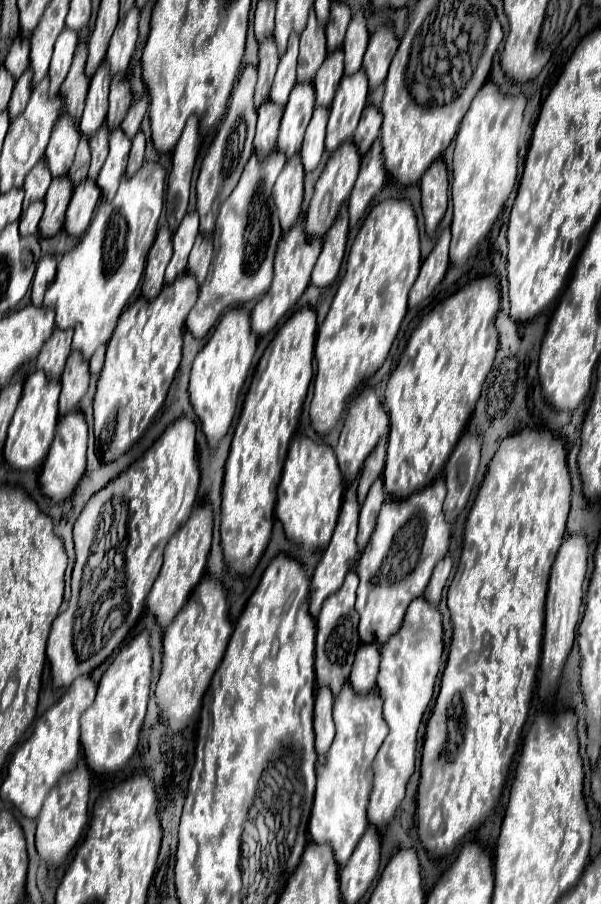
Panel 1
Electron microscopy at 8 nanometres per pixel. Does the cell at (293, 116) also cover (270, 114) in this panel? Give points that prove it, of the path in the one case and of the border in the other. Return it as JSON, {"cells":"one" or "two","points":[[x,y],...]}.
{"cells":"two","points":[[276,149],[279,127],[283,118],[284,107]]}

